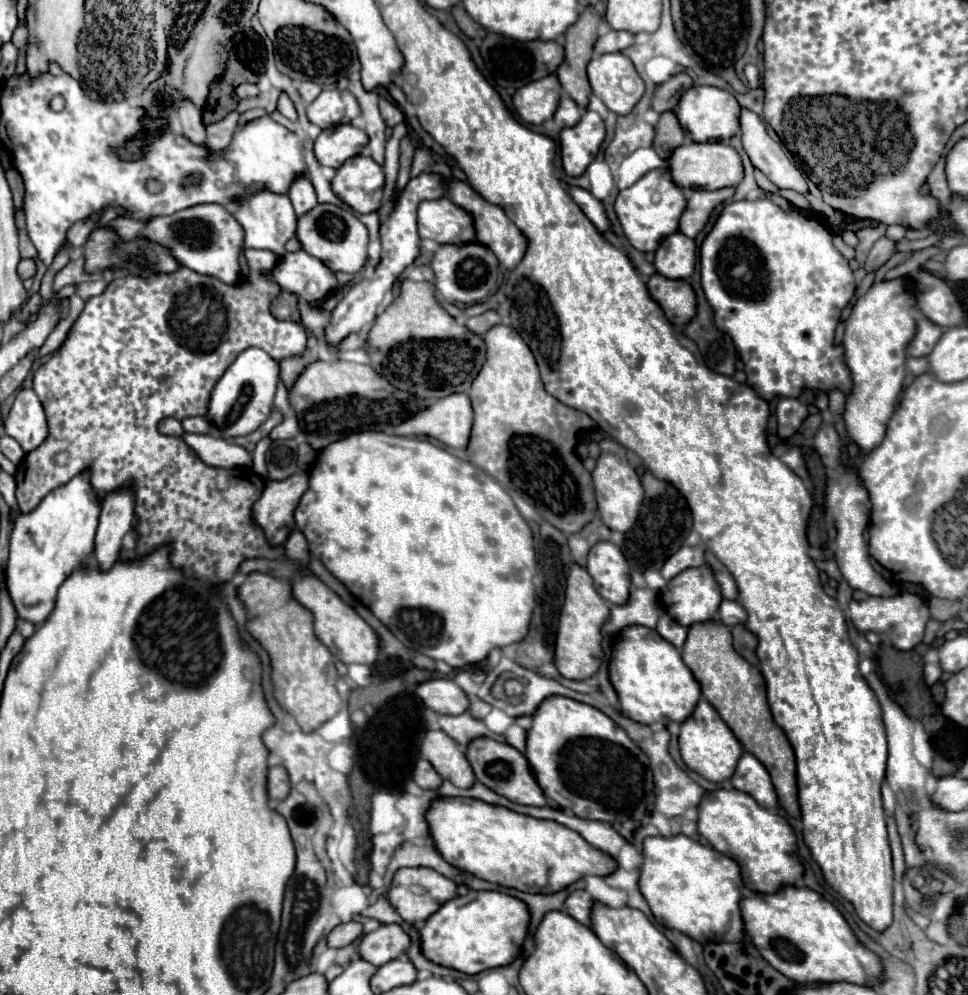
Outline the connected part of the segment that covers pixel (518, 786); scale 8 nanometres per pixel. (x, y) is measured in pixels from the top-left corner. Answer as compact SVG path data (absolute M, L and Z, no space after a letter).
M488 737L474 739L468 745L466 757L468 757L468 761L470 761L470 765L476 773L476 779L480 783L484 783L486 787L490 787L492 791L496 791L496 793L508 797L510 801L520 803L520 805L534 805L534 807L544 807L546 805L546 795L542 793L540 785L536 783L536 779L532 775L532 769L528 765L528 759L518 749L514 749L512 745L498 743L498 741L488 739Z

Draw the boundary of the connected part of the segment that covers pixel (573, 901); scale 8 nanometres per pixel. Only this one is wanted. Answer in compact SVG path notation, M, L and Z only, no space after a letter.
M578 889L578 891L574 891L574 893L566 899L566 903L564 903L566 909L564 909L564 911L566 911L570 917L574 917L576 921L580 921L582 925L590 927L590 913L592 913L594 903L596 903L594 897L590 897L586 891Z

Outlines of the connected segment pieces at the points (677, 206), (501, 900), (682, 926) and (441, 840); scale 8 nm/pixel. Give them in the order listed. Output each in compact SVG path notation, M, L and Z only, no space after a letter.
M660 167L660 169L648 171L634 185L620 191L614 209L616 209L616 215L622 223L622 229L628 237L630 245L636 247L638 251L644 251L644 253L656 251L664 237L678 231L680 217L686 209L686 193L684 193L682 187L678 187L672 181L670 169Z
M478 891L474 899L462 903L452 899L444 903L420 929L422 953L444 967L476 975L484 969L510 965L528 935L530 909L524 901L500 891Z
M648 837L644 841L644 867L640 873L640 891L646 897L656 921L666 929L676 929L698 943L744 939L744 919L740 901L744 883L738 863L698 839Z
M440 797L432 803L426 819L436 849L450 865L524 893L556 893L586 875L606 877L618 869L614 857L588 845L580 833L556 821L534 819L484 801Z

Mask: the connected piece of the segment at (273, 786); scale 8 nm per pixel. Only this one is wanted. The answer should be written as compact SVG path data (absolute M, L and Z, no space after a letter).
M270 767L268 773L270 799L286 799L290 793L290 779L284 767Z

